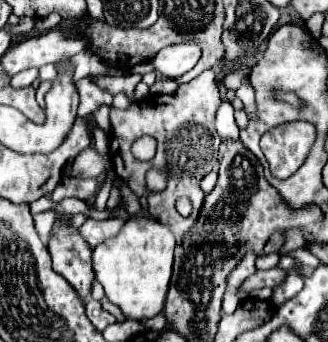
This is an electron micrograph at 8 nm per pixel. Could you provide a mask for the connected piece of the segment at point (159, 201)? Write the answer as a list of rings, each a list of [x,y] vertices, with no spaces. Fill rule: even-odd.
[[[204,70],[198,78],[190,80],[188,84],[182,84],[174,94],[162,94],[162,96],[146,96],[138,102],[132,102],[128,110],[110,110],[110,122],[112,122],[112,140],[110,140],[110,158],[112,158],[112,166],[116,170],[116,174],[128,182],[128,186],[136,188],[138,190],[138,196],[146,196],[148,198],[148,212],[152,218],[160,220],[162,224],[170,226],[170,230],[174,232],[174,236],[178,240],[182,240],[184,232],[190,230],[194,226],[194,220],[198,218],[198,212],[200,212],[200,206],[202,206],[202,200],[204,200],[204,192],[200,190],[200,178],[206,176],[214,164],[218,162],[218,146],[220,146],[220,136],[214,128],[214,116],[216,116],[216,110],[220,108],[222,100],[220,100],[220,94],[218,94],[218,86],[216,86],[216,76],[212,70]],[[144,134],[150,134],[156,138],[158,146],[156,146],[156,156],[148,162],[140,162],[132,156],[130,152],[130,146],[132,142],[138,138],[138,136],[144,136]],[[150,168],[158,168],[158,170],[164,170],[166,172],[166,188],[162,192],[148,192],[144,180],[146,180],[146,172]],[[182,196],[186,196],[192,204],[194,204],[194,210],[188,218],[184,218],[182,214],[176,212],[176,200],[180,200]]]

